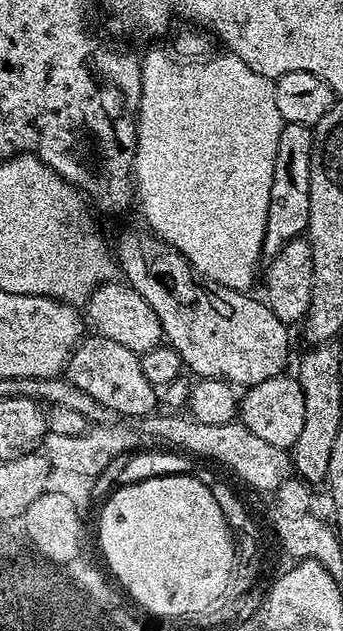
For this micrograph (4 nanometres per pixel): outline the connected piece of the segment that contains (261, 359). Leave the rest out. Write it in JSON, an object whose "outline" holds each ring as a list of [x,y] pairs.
{"outline":[[[149,230],[126,232],[116,244],[116,264],[124,275],[125,283],[156,310],[160,318],[165,343],[180,354],[183,365],[195,372],[195,377],[208,380],[225,380],[235,386],[259,384],[287,371],[286,359],[290,356],[290,336],[287,325],[272,314],[261,299],[253,300],[245,291],[208,280],[183,258],[168,242]]]}

